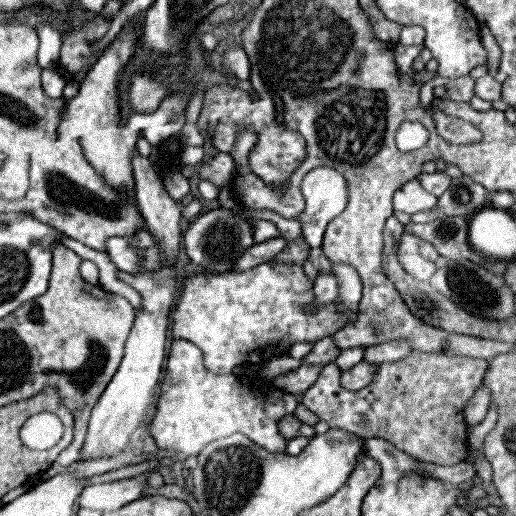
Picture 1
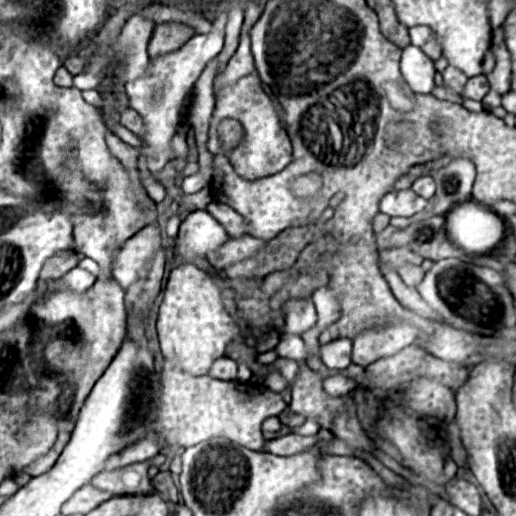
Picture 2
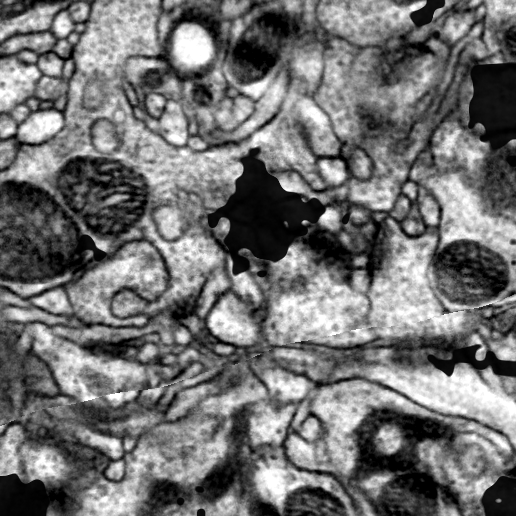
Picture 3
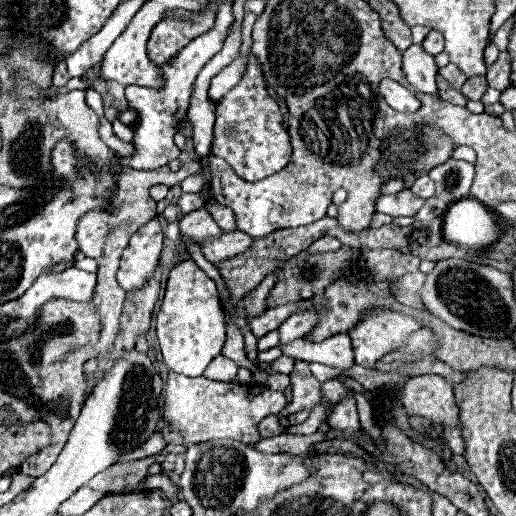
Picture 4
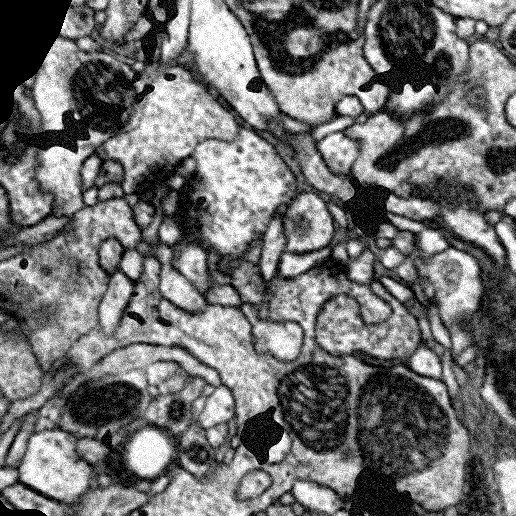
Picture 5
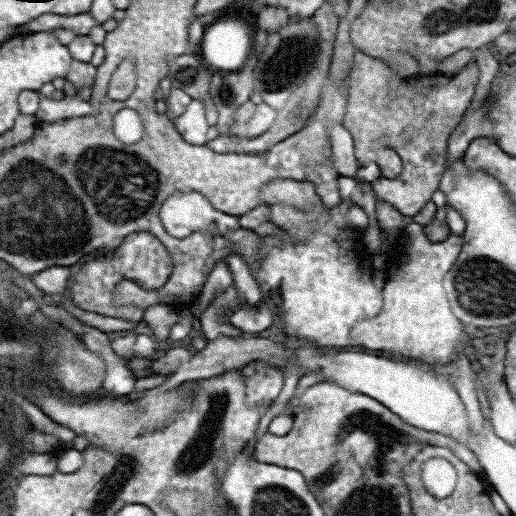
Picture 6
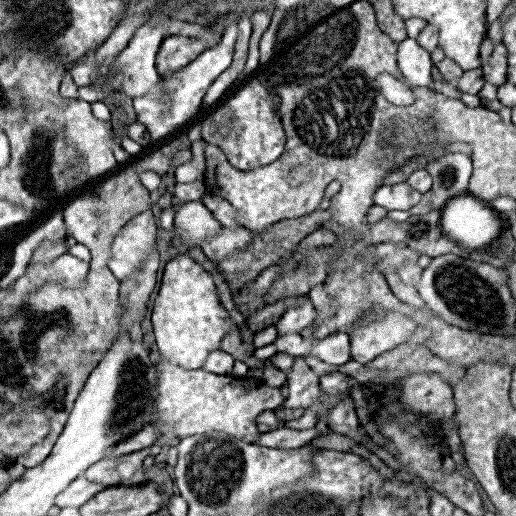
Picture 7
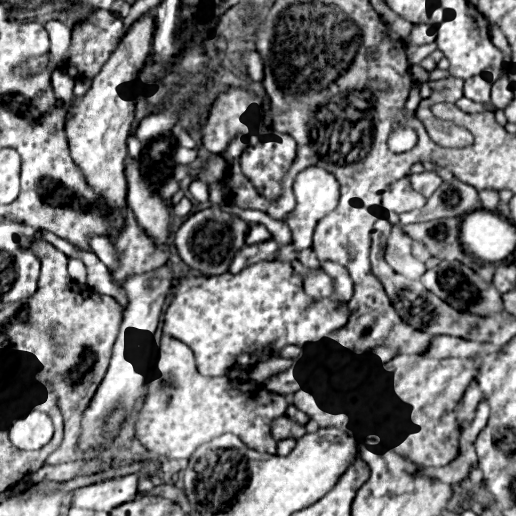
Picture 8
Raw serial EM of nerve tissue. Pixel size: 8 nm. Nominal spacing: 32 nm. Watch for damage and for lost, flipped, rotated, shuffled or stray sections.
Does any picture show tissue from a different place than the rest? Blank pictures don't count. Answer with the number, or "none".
none

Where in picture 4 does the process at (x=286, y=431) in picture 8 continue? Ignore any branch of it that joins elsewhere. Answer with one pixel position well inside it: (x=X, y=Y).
(x=269, y=428)

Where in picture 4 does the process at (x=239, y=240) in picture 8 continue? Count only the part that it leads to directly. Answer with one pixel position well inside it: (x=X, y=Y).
(x=198, y=226)

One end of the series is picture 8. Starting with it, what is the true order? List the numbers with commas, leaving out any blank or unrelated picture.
8, 1, 6, 5, 3, 2, 7, 4

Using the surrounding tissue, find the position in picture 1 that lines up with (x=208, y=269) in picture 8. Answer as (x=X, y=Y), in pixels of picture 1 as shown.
(x=219, y=268)

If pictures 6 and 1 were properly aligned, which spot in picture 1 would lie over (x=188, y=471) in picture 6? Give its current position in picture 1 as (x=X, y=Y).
(x=44, y=181)

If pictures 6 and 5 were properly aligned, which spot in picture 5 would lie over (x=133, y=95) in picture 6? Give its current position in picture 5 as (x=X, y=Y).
(x=251, y=466)

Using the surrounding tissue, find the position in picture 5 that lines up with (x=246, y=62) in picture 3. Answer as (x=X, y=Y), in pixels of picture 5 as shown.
(x=122, y=402)

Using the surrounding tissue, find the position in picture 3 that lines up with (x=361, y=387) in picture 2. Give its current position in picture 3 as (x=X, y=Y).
(x=362, y=143)

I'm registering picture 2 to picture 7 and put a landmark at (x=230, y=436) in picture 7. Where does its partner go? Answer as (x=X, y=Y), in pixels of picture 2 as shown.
(x=234, y=443)

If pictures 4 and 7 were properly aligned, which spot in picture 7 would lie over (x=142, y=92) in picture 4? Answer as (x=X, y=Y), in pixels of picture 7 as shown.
(x=150, y=106)

